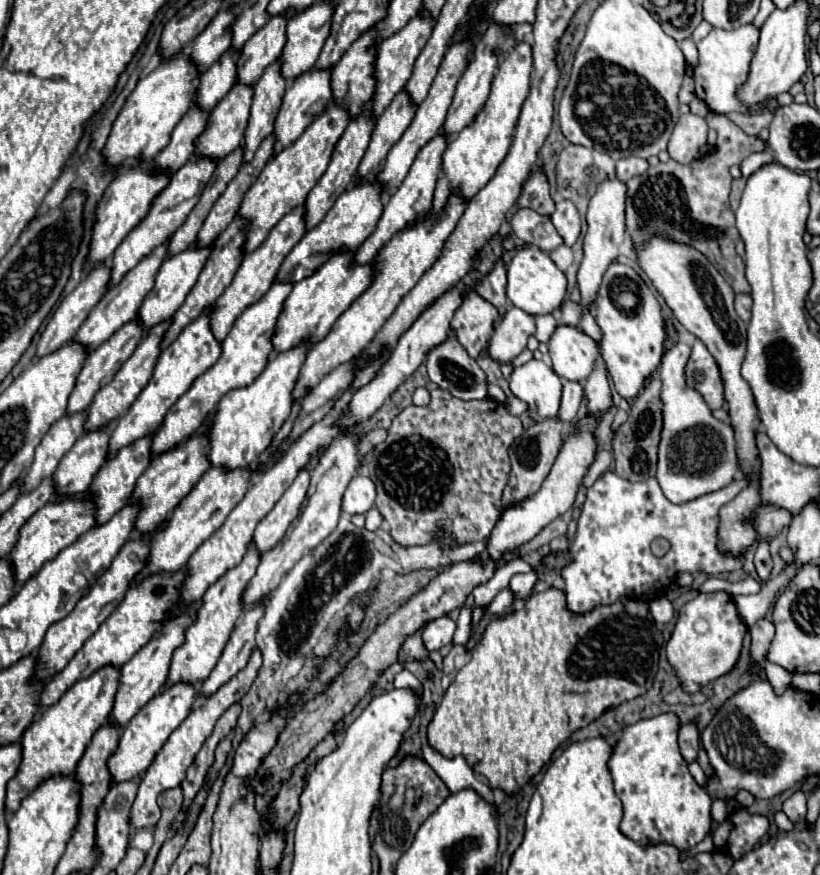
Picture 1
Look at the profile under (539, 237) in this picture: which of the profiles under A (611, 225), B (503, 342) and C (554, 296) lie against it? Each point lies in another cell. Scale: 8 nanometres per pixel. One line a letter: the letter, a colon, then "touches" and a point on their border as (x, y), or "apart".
A: apart
B: apart
C: touches (538, 247)

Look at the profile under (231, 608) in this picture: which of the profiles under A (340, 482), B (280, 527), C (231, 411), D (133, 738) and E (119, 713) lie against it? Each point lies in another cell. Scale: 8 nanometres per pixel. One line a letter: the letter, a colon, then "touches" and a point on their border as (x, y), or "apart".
A: touches (247, 584)
B: touches (255, 548)
C: apart
D: touches (182, 682)
E: touches (180, 644)

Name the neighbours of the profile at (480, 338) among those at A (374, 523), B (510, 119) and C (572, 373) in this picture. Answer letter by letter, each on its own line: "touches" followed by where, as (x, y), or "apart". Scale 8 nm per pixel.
A: apart
B: apart
C: apart

